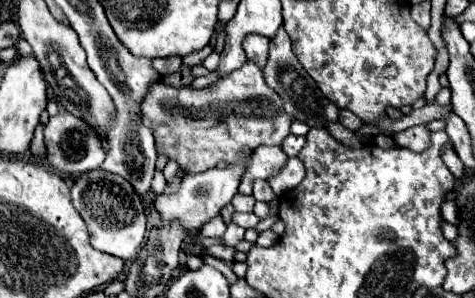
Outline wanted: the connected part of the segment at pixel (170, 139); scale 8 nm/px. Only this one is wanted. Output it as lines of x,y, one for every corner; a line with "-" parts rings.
253,61
217,81
215,89
171,87
159,79
141,105
141,121
153,131
157,153
163,153
167,161
175,161
187,173
203,173
221,161
235,165
259,145
281,145
293,119
287,117
283,99
265,83

